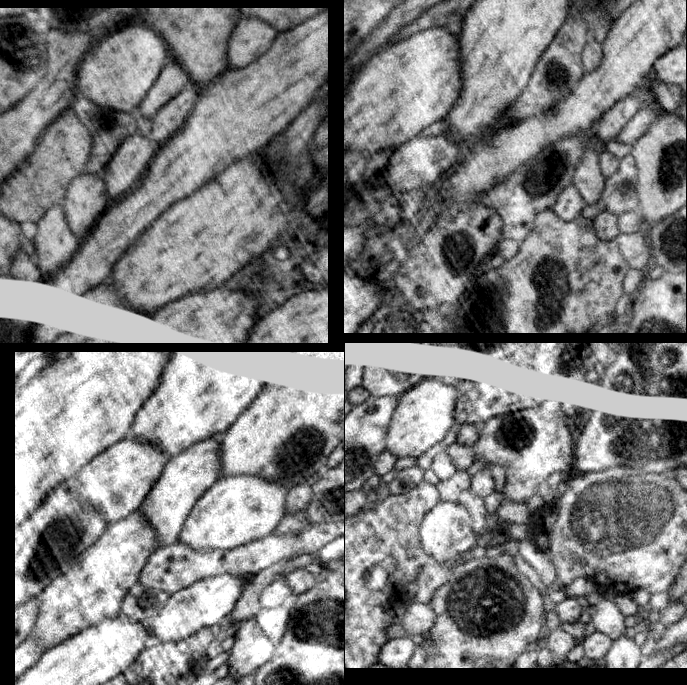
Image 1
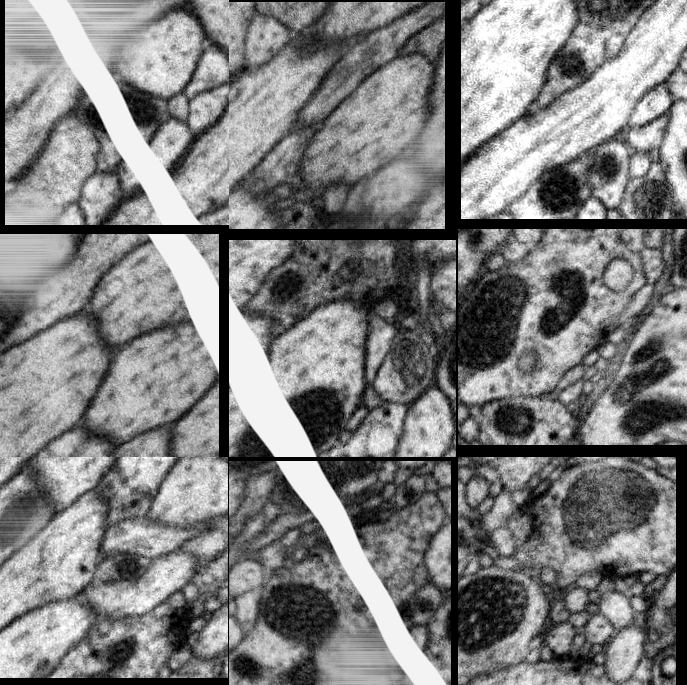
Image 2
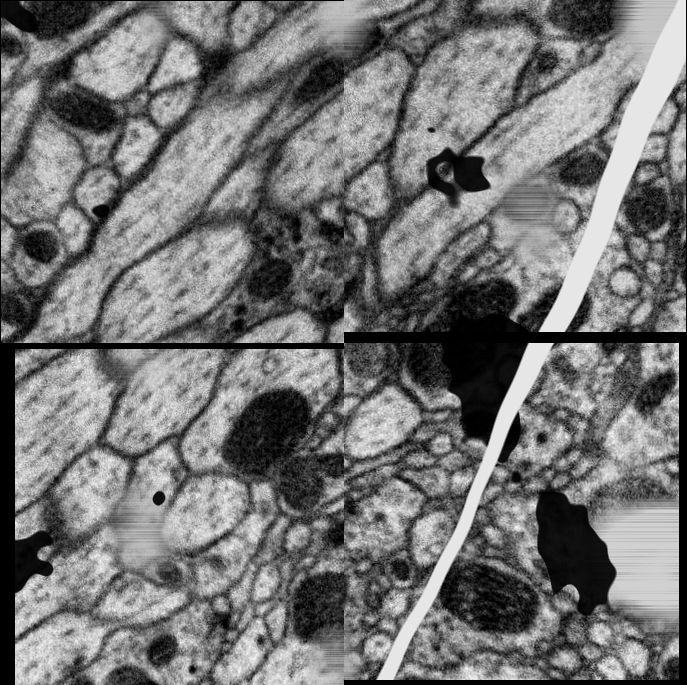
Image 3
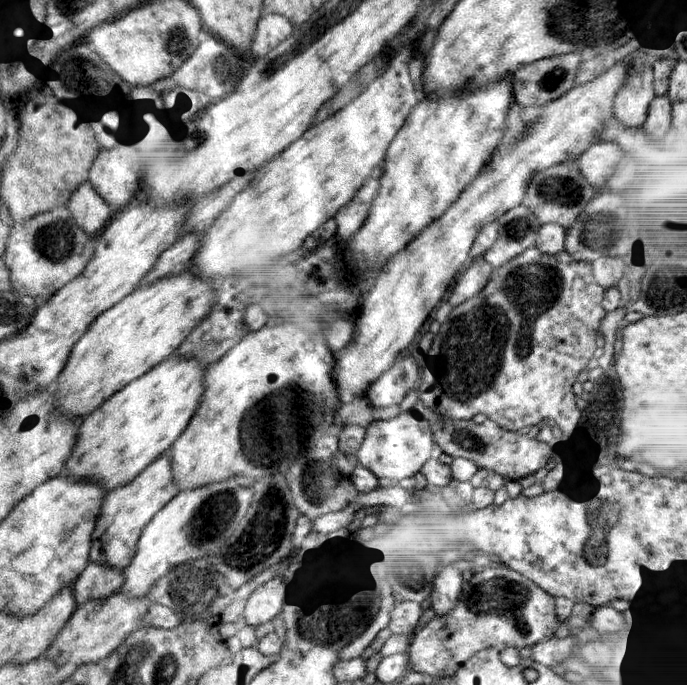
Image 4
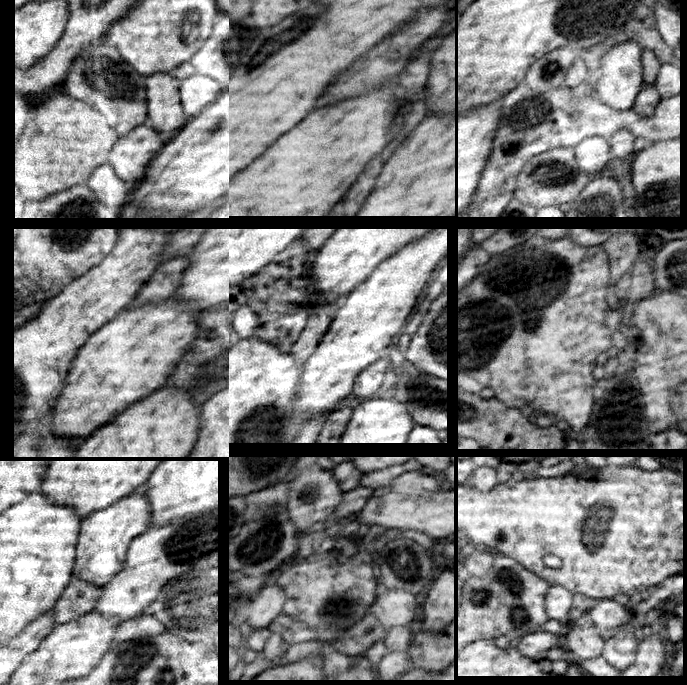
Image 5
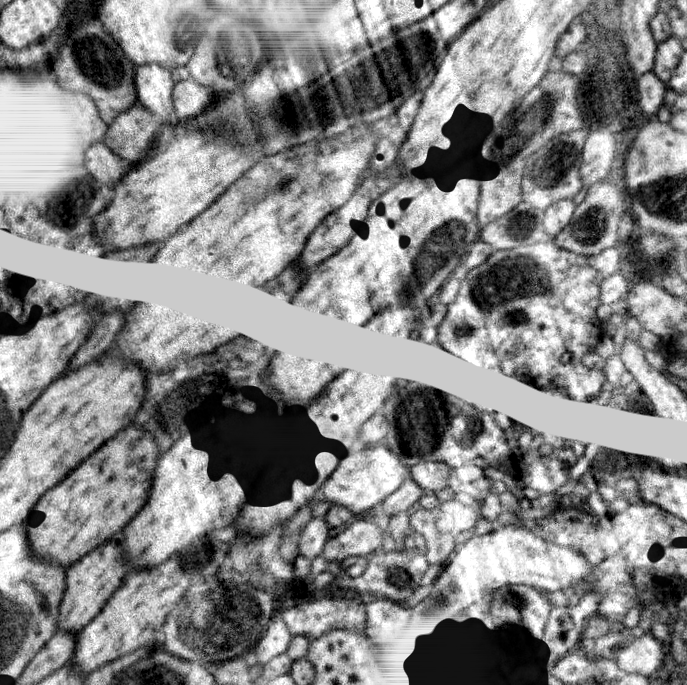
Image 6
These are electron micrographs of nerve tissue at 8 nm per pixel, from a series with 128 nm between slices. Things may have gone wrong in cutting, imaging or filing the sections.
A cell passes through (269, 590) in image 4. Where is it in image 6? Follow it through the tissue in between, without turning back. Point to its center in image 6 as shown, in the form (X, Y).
(276, 641)

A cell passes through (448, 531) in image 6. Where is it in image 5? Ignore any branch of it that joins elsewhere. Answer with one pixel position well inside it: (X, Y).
(412, 484)

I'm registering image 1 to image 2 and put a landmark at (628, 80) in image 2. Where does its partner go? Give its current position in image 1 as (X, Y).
(606, 84)

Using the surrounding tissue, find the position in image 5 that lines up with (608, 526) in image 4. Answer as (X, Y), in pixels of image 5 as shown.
(608, 518)

